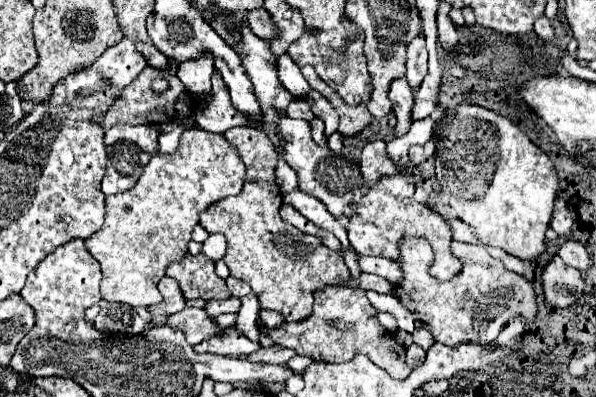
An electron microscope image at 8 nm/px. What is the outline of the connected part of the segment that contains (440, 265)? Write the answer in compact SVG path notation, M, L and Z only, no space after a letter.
M394 175L380 179L368 193L354 205L354 215L348 221L348 239L350 245L360 255L376 255L392 261L400 259L400 241L404 237L424 237L434 251L434 261L428 269L432 277L448 281L462 271L462 263L454 257L450 243L452 231L448 229L444 218L428 205L422 205L414 199L414 183L408 175Z

